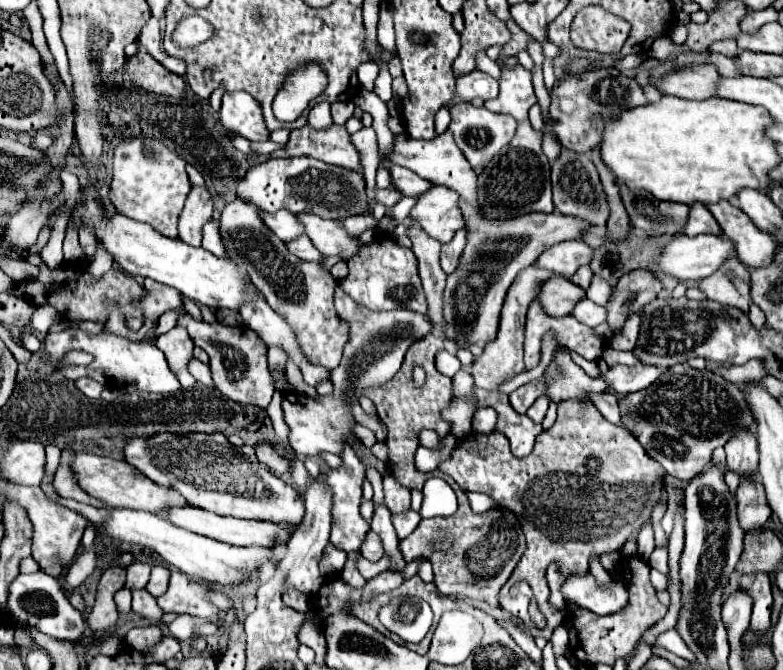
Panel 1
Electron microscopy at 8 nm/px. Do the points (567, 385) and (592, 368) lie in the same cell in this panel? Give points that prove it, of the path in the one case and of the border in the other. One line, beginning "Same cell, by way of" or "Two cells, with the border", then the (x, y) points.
Two cells, with the border (555, 354), (567, 352), (571, 359), (590, 378), (599, 378)

